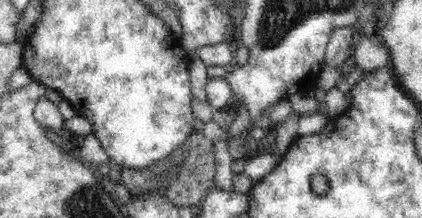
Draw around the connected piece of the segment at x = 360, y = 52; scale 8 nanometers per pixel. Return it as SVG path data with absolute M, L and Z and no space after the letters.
M363 34L357 36L356 41L358 45L354 49L354 61L364 72L372 72L391 64L390 52L383 41Z

